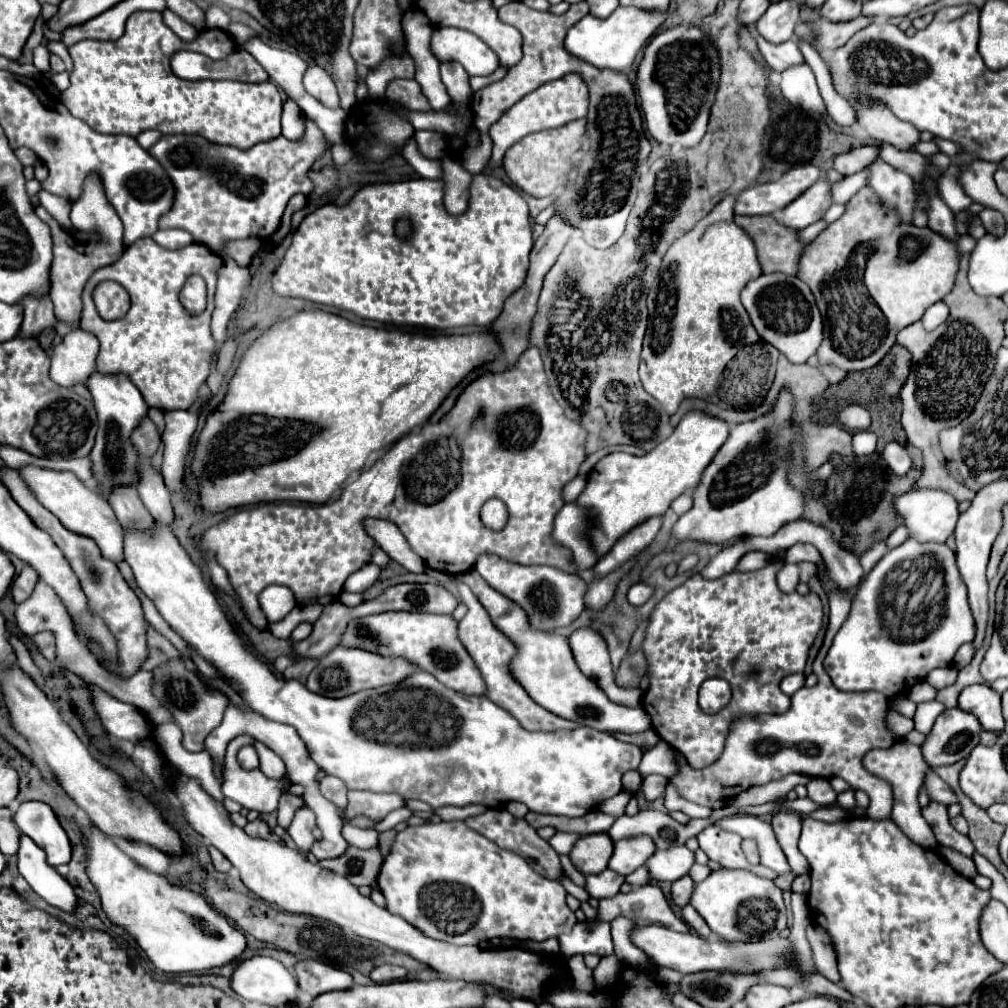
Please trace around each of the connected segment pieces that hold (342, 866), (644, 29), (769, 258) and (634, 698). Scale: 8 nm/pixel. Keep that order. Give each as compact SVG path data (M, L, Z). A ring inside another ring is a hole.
M351 846L343 856L333 860L321 860L319 864L345 876L353 886L371 886L377 878L381 862L383 858L379 848L361 850Z
M619 6L609 18L601 20L593 14L587 14L579 20L567 34L565 46L571 54L583 58L585 62L597 68L611 68L611 70L629 70L639 54L639 50L649 42L649 38L657 32L657 28L665 22L667 10L643 10L635 6Z
M739 216L739 226L755 240L763 270L797 276L799 258L809 246L797 238L797 230L783 226L775 216Z
M579 628L569 638L569 644L571 644L571 650L573 650L573 656L575 656L579 670L587 678L595 680L611 702L625 704L625 706L641 706L641 700L639 700L641 690L619 688L615 684L607 644L595 630Z

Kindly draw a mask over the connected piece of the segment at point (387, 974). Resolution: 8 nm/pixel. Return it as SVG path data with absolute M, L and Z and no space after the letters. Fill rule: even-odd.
M377 966L371 976L373 982L393 982L393 980L403 980L407 978L407 970L401 966Z

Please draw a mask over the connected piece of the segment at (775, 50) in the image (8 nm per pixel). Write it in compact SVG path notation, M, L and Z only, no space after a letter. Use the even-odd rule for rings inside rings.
M749 24L747 28L749 28L751 36L755 38L755 42L757 42L759 50L761 50L765 62L767 62L773 70L781 72L781 70L785 70L785 68L791 66L791 64L803 62L803 56L801 56L801 50L799 50L799 46L797 46L797 40L787 40L787 42L781 42L781 44L771 44L771 42L767 42L767 40L757 32L755 24Z

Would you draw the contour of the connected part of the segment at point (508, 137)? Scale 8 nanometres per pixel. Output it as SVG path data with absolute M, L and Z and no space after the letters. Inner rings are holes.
M567 74L559 80L551 80L551 82L545 82L543 86L539 86L535 92L527 94L525 98L521 98L517 104L513 104L489 130L491 134L491 140L493 140L493 156L489 160L489 166L499 166L502 160L503 167L503 154L507 148L511 148L513 144L517 144L521 138L525 138L527 134L533 134L537 130L549 130L549 128L559 128L559 126L565 126L567 122L571 120L579 120L579 118L585 118L587 116L587 106L589 106L589 86L587 82L583 80L581 74Z

